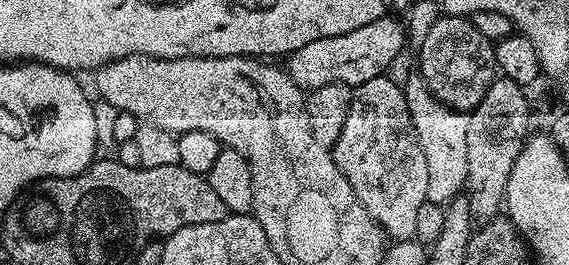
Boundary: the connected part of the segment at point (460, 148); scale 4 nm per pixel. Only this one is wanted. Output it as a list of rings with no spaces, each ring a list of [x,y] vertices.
[[[413,66],[402,81],[404,98],[407,99],[408,112],[412,116],[423,156],[427,163],[427,202],[445,205],[465,187],[468,178],[467,166],[467,126],[469,117],[464,112],[447,107],[431,94],[423,82],[418,67]]]

